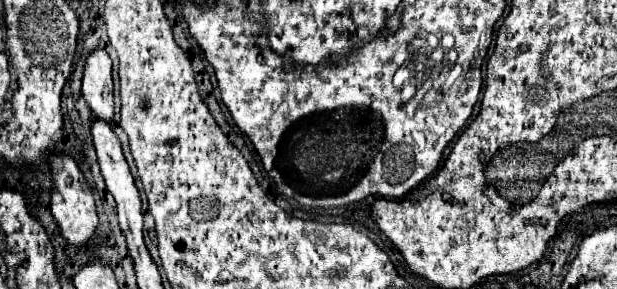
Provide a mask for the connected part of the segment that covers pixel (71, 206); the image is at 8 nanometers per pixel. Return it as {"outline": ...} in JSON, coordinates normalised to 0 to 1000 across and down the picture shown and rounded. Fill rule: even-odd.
{"outline":[[[81,540],[81,567],[84,567],[84,609],[88,609],[88,664],[84,664],[84,747],[91,761],[91,775],[97,782],[100,817],[117,844],[117,851],[133,851],[139,844],[156,782],[159,782],[159,740],[152,720],[152,678],[149,657],[143,644],[143,630],[136,623],[130,581],[123,574],[123,561],[113,540]]]}

